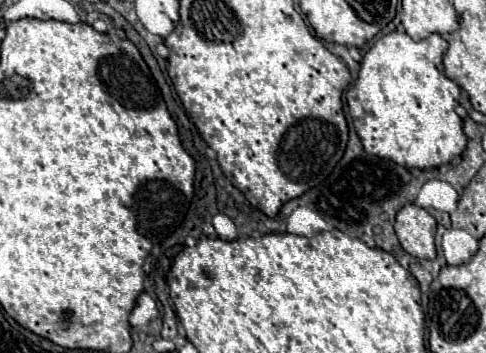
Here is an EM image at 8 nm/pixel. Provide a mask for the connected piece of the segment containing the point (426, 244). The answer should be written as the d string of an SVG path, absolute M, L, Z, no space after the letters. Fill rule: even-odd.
M406 204L398 210L396 222L394 222L396 236L402 244L402 248L416 256L416 258L436 258L436 220L420 206Z

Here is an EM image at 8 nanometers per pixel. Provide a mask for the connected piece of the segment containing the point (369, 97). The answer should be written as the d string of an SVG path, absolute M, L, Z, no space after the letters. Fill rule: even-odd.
M390 32L378 38L364 54L358 80L346 92L346 102L366 152L402 164L404 168L436 168L464 152L466 136L462 132L462 120L456 114L460 86L444 74L442 56L446 48L448 42L440 38L440 34L430 34L428 38L414 42L406 32Z

